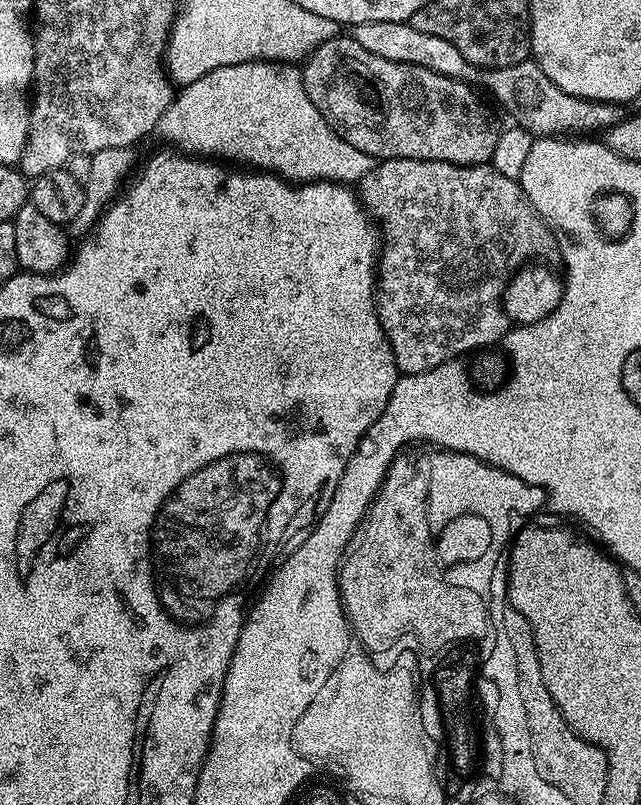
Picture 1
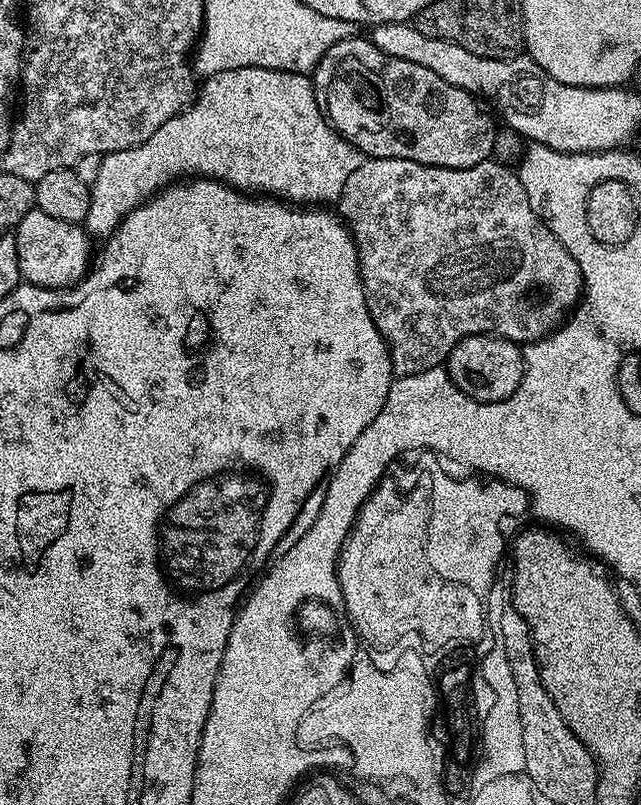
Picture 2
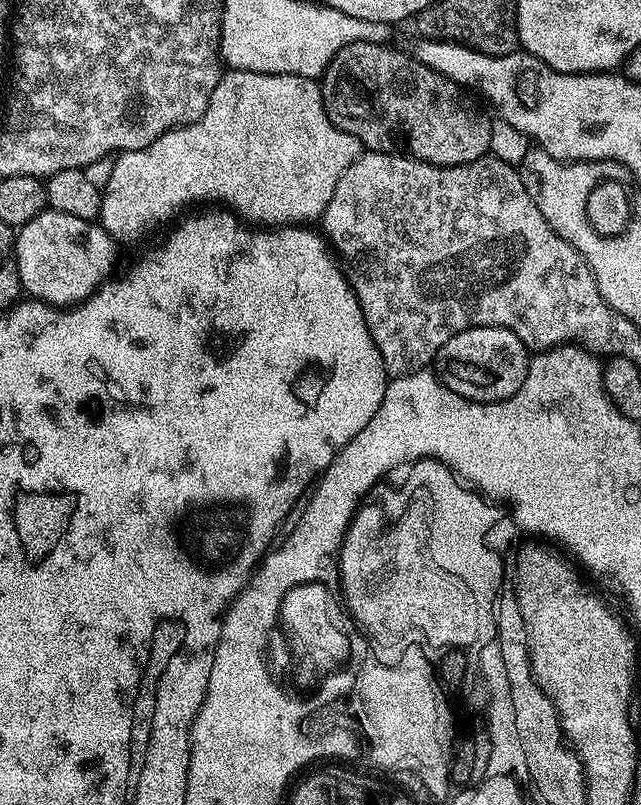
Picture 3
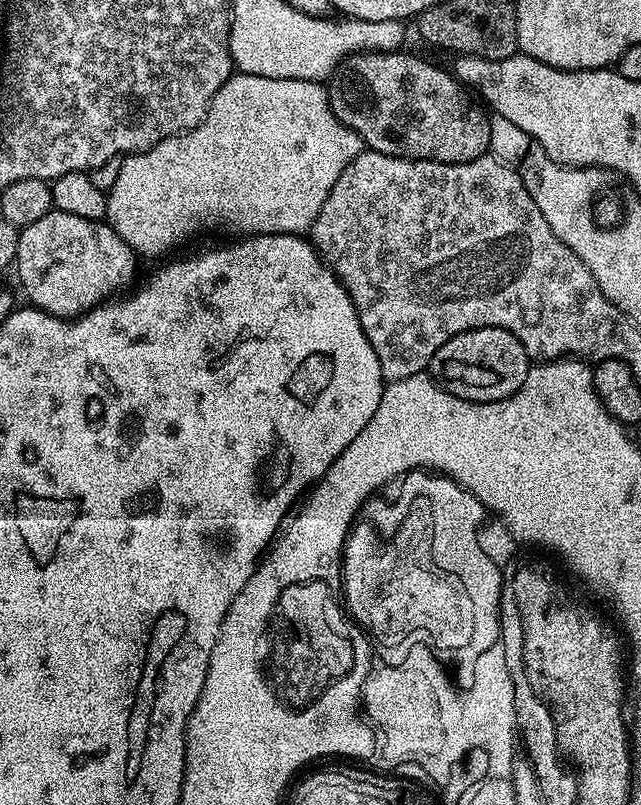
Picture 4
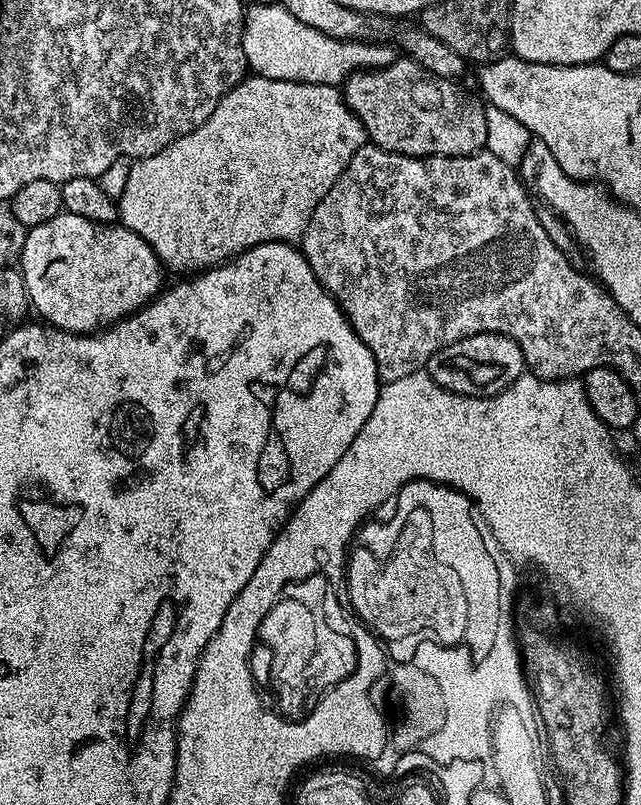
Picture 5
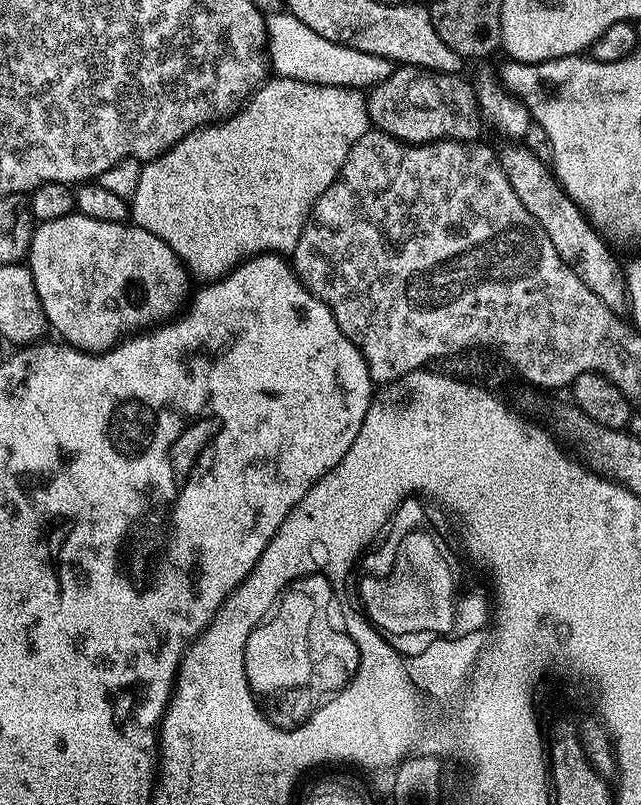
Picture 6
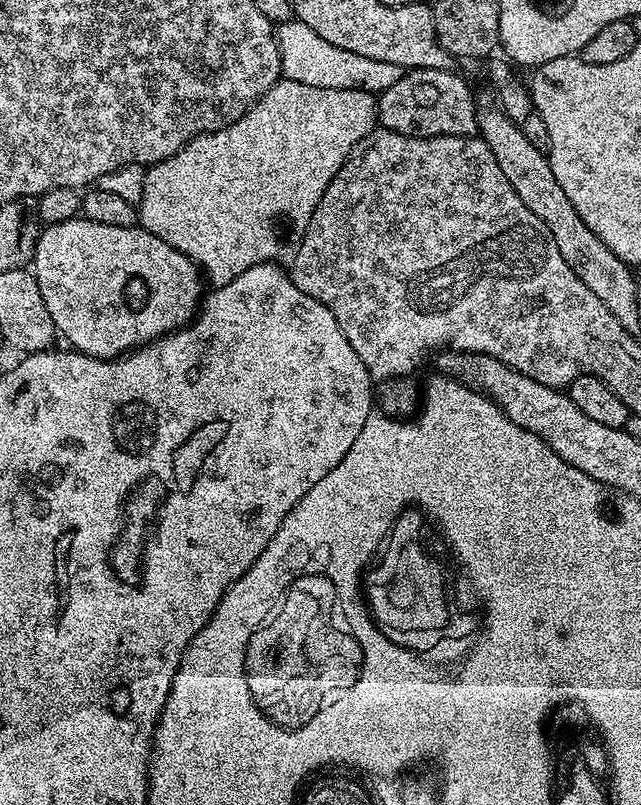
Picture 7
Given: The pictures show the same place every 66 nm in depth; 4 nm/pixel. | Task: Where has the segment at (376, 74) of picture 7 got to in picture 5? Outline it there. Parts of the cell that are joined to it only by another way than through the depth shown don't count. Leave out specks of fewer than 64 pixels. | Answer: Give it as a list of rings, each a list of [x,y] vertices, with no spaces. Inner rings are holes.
[[[279,2],[256,4],[253,8],[251,5],[244,14],[242,50],[248,59],[248,67],[257,76],[275,80],[343,85],[354,72],[385,68],[397,60],[397,49],[384,43],[330,38],[322,34],[322,30],[298,22],[298,18],[294,18],[294,14]]]

